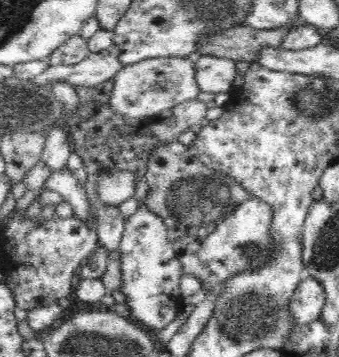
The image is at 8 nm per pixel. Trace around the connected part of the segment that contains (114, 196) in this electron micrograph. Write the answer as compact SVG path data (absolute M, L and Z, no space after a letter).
M130 171L103 174L97 182L98 198L104 206L119 206L137 191L136 176Z

